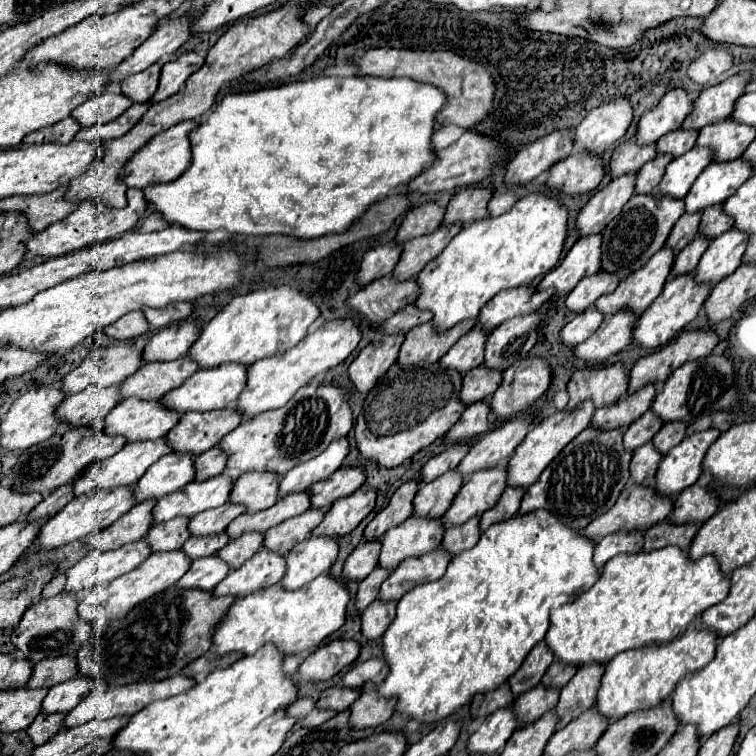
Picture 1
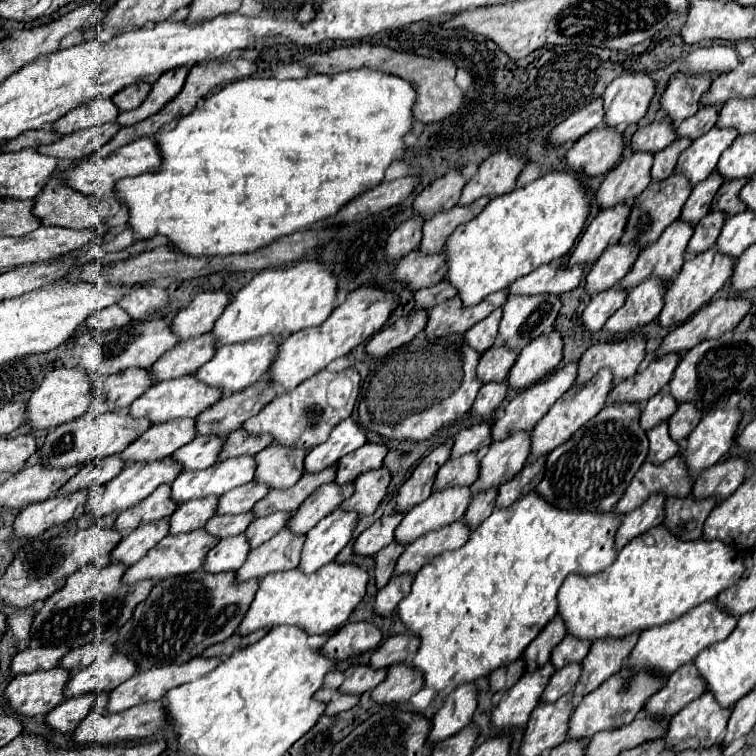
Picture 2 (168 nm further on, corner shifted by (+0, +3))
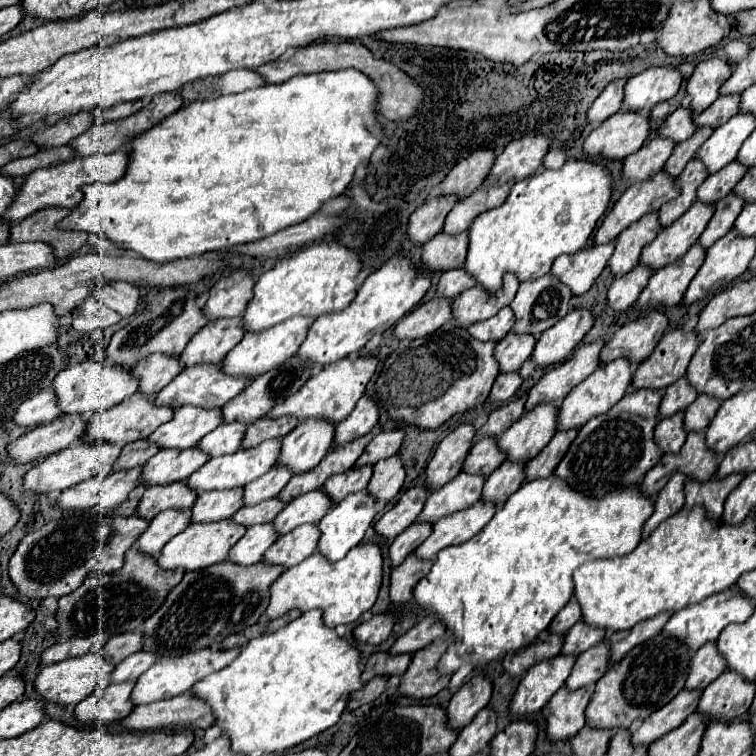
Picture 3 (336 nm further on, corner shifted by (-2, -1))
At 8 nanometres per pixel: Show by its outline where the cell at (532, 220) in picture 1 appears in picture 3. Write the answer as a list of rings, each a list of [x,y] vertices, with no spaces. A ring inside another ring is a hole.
[[[570,159],[560,169],[544,169],[522,181],[516,181],[504,205],[478,215],[472,223],[466,271],[474,275],[476,281],[488,291],[496,291],[502,285],[506,271],[512,271],[518,281],[532,281],[550,273],[550,267],[558,255],[572,255],[586,247],[590,235],[596,229],[596,223],[610,205],[612,189],[614,183],[610,171],[590,159]]]

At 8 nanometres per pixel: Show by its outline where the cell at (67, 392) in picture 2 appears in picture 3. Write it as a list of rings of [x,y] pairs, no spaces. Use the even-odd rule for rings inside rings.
[[[84,361],[74,367],[62,369],[52,387],[58,397],[58,407],[62,413],[80,413],[82,417],[90,419],[90,415],[96,415],[98,411],[106,411],[126,397],[134,395],[138,391],[138,379],[130,375],[132,369],[124,367],[114,367],[114,363],[98,363],[98,361]]]

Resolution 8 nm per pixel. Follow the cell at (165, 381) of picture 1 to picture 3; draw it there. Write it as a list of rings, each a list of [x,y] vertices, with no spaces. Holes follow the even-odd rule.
[[[242,317],[234,319],[216,319],[202,327],[186,345],[180,355],[184,361],[202,361],[218,363],[226,357],[226,351],[232,351],[242,341]]]

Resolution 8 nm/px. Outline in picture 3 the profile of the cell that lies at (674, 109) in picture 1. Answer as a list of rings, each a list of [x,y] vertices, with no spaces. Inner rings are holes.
[[[720,57],[698,63],[694,75],[688,81],[688,93],[692,95],[690,109],[694,113],[704,111],[718,99],[718,89],[732,75],[732,69],[732,63]]]

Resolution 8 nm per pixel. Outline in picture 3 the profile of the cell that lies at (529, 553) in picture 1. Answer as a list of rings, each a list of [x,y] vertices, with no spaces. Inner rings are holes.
[[[550,475],[546,479],[534,479],[534,481],[522,483],[522,487],[514,495],[508,497],[508,501],[502,505],[502,509],[496,511],[496,515],[490,519],[490,523],[478,535],[474,535],[472,539],[468,539],[462,545],[450,545],[450,547],[442,549],[436,555],[436,561],[432,565],[430,575],[426,575],[422,579],[422,583],[418,583],[416,589],[414,589],[414,599],[418,601],[418,605],[434,611],[438,615],[438,619],[446,623],[448,631],[456,637],[454,645],[450,645],[448,651],[444,653],[444,657],[440,659],[438,671],[446,675],[446,673],[456,673],[464,663],[474,663],[476,667],[478,665],[486,665],[486,663],[490,663],[494,659],[504,657],[508,651],[516,651],[516,649],[528,647],[544,629],[548,629],[548,625],[556,617],[556,613],[574,595],[572,593],[572,589],[574,589],[572,587],[572,573],[574,573],[574,569],[580,567],[580,565],[584,565],[584,563],[588,563],[588,561],[594,561],[594,559],[604,559],[604,557],[616,557],[616,555],[632,553],[638,547],[638,543],[642,541],[642,523],[650,517],[650,513],[654,513],[654,499],[652,497],[646,497],[638,485],[636,487],[622,487],[616,493],[612,491],[612,493],[604,495],[602,499],[592,499],[588,495],[582,495],[580,491],[574,491],[568,483],[564,483],[564,479],[558,479],[556,475]]]

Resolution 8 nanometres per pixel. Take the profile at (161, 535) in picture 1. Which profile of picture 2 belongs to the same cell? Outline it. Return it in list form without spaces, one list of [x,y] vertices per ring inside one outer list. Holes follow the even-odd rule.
[[[204,497],[204,499],[194,499],[190,503],[180,505],[170,517],[170,535],[180,535],[188,533],[192,529],[202,529],[206,521],[214,515],[216,511],[216,501],[218,497]]]

